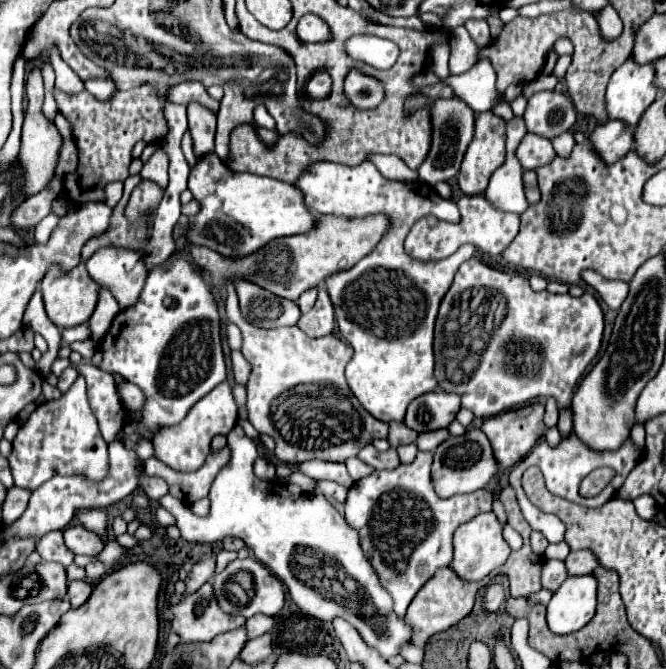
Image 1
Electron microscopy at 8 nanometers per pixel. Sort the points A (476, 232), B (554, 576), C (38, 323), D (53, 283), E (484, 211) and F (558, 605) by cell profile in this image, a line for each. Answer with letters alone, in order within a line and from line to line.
A E
B
C
D
F

